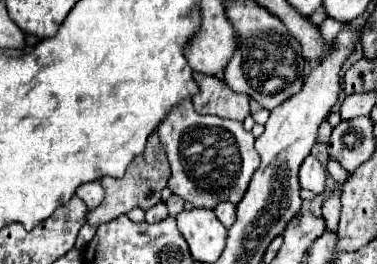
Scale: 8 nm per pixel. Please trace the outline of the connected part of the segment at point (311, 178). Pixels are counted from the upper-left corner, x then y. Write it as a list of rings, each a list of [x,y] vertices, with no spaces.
[[[306,156],[302,166],[300,166],[300,172],[298,172],[298,180],[300,180],[300,186],[306,188],[306,190],[312,190],[314,194],[320,194],[326,190],[326,170],[324,166],[314,158],[314,156]]]

